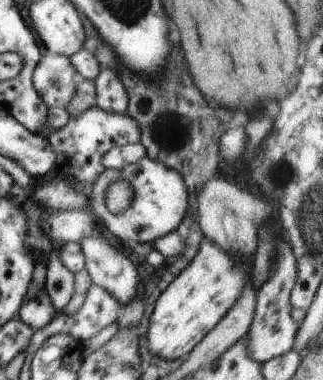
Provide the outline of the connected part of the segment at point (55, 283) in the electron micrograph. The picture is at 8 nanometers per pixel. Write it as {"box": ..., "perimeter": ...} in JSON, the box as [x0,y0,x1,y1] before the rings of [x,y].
{"box":[46,254,75,311],"perimeter":[[[47,254],[46,281],[47,296],[55,309],[64,311],[75,292],[75,273],[63,266],[59,254]]]}

